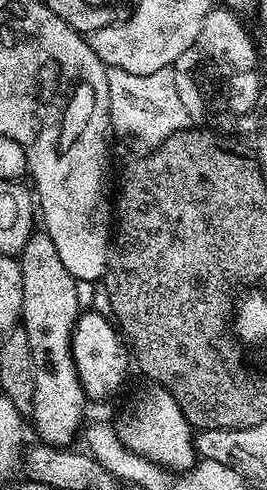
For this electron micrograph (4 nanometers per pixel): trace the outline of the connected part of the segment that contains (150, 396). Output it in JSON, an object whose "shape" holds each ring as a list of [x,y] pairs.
{"shape":[[[151,385],[138,397],[116,424],[121,441],[134,453],[149,458],[170,472],[183,472],[197,463],[193,425],[184,418],[175,396],[162,385]]]}

